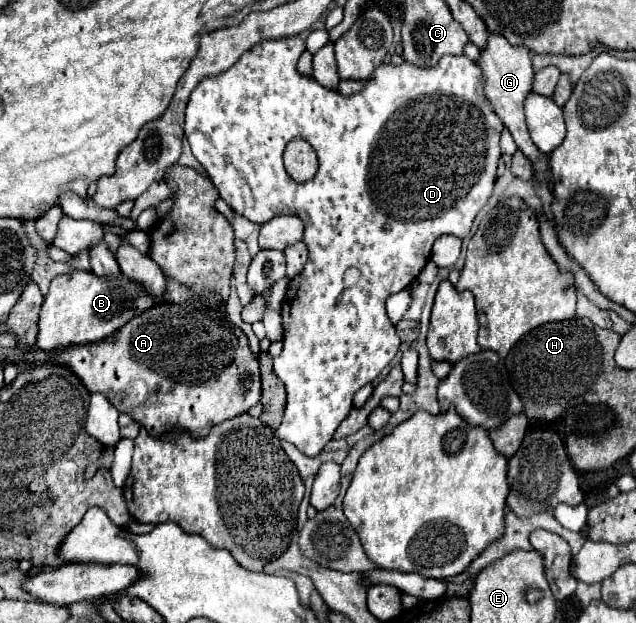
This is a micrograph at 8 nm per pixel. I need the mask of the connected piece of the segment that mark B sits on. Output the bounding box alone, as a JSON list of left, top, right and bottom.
[36,268,158,350]

